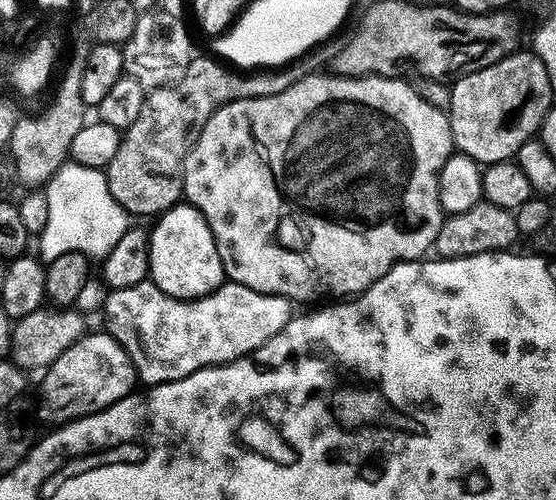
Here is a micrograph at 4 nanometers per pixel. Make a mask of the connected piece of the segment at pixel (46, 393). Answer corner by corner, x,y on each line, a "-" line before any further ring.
106,333
91,334
83,334
42,372
43,403
47,406
48,413
59,419
55,421
70,421
83,419
86,415
96,415
98,411
112,407
136,390
137,376
129,353
125,353
125,349
113,336

